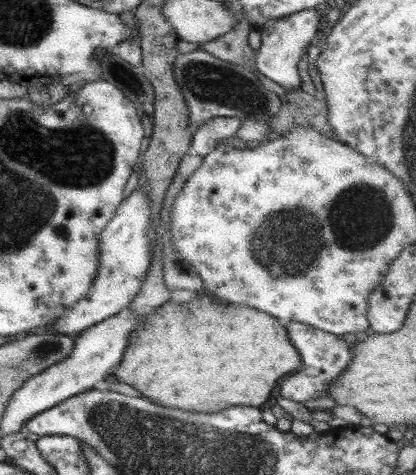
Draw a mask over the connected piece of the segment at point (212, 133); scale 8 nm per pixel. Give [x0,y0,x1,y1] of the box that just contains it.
[190,117,241,157]

